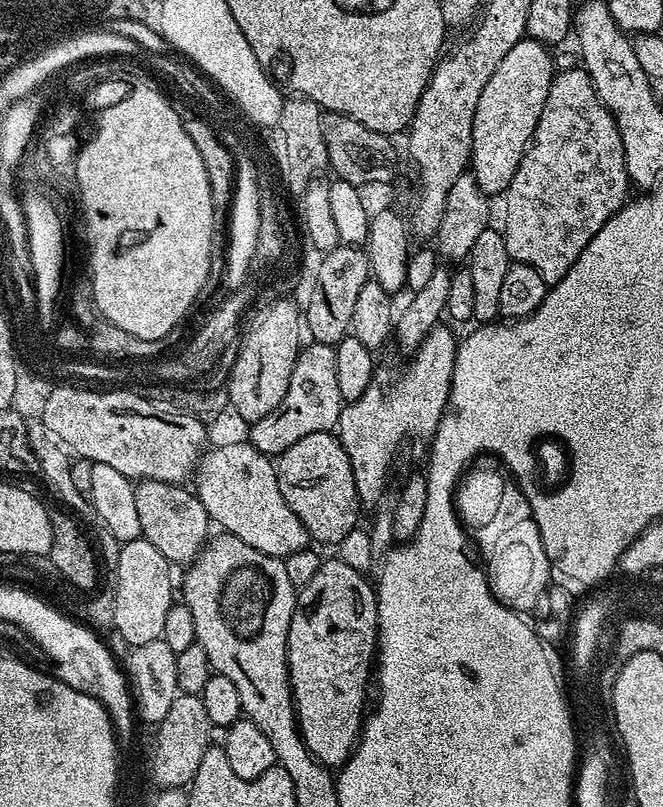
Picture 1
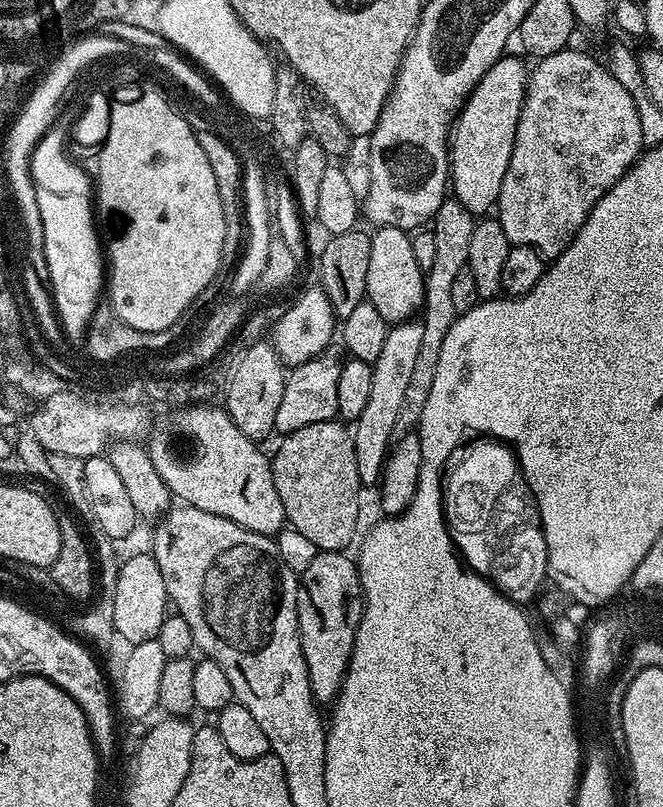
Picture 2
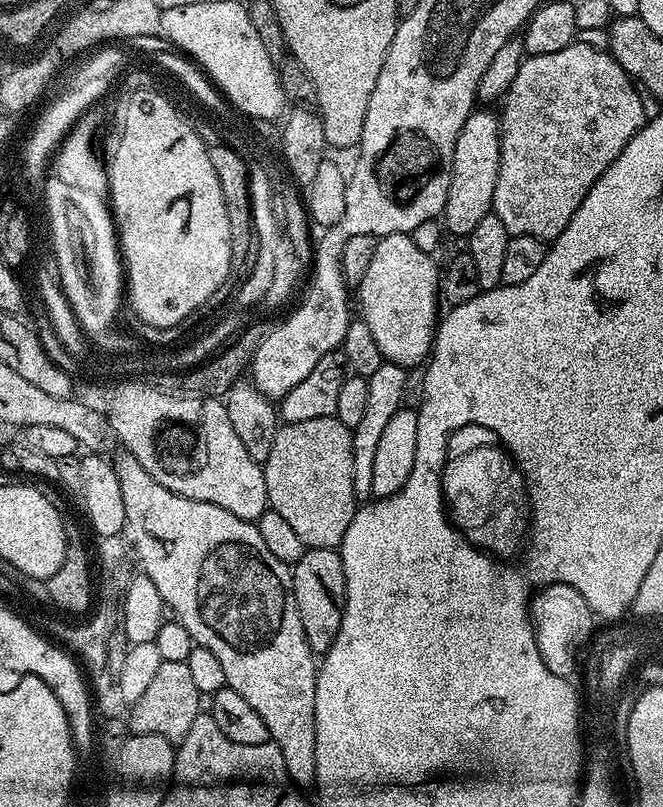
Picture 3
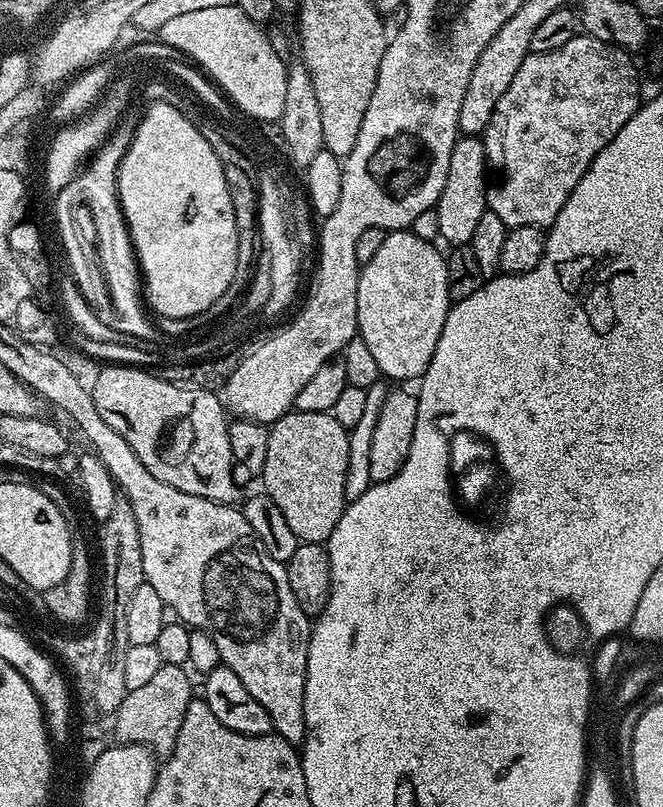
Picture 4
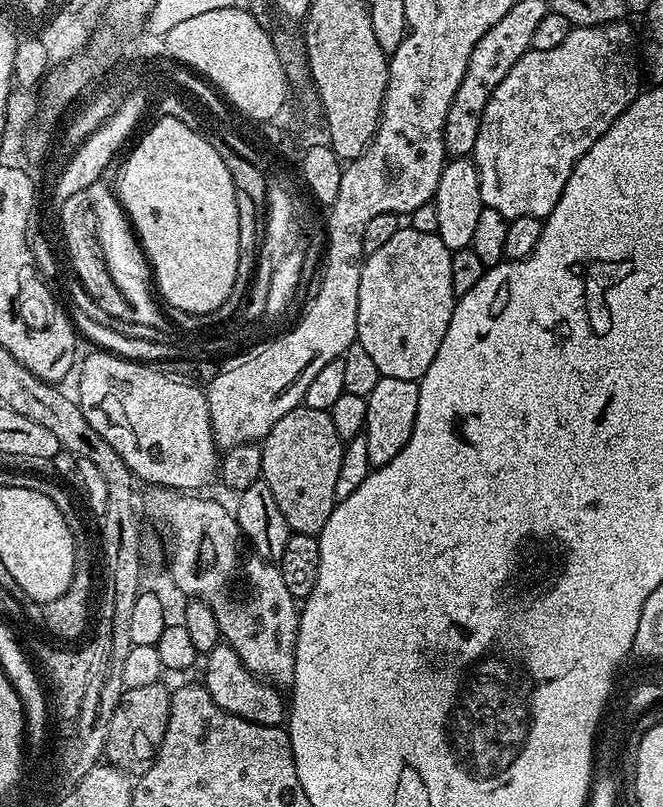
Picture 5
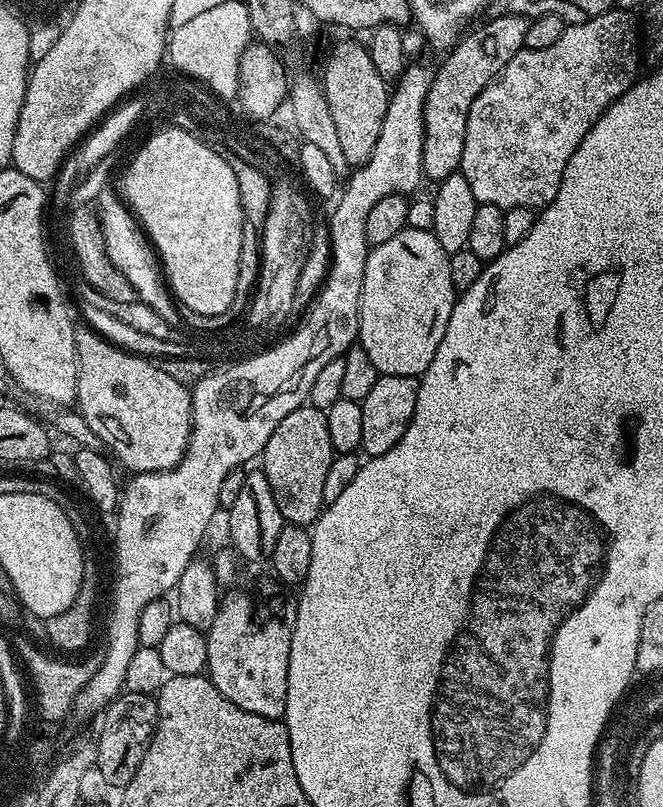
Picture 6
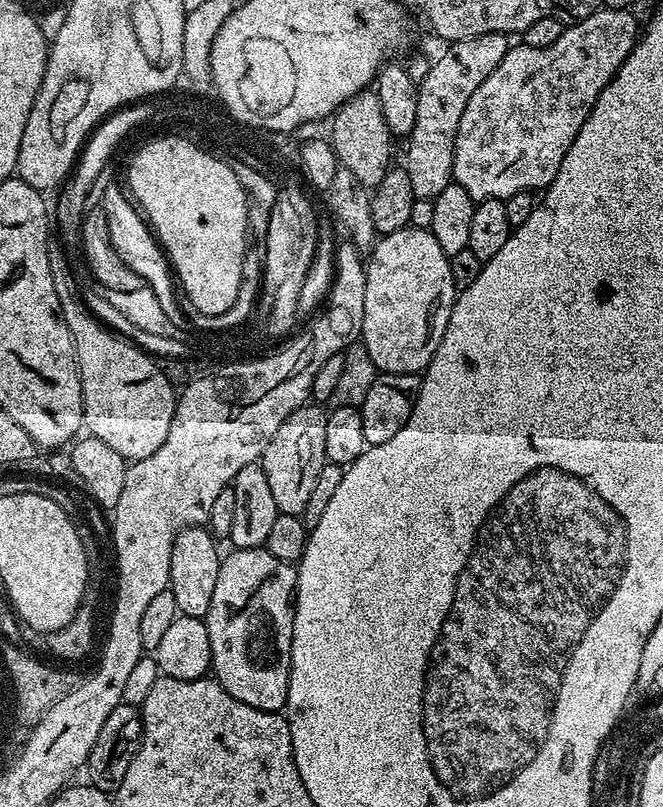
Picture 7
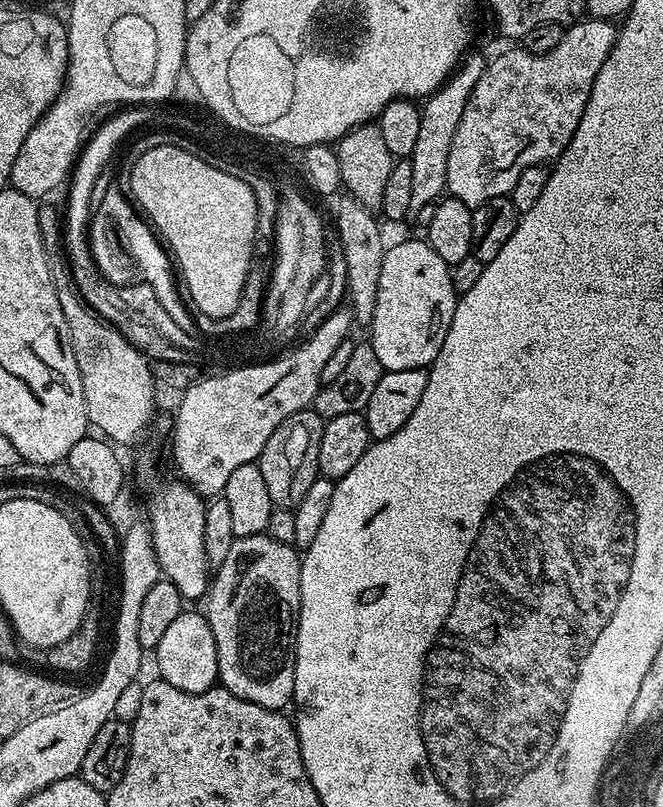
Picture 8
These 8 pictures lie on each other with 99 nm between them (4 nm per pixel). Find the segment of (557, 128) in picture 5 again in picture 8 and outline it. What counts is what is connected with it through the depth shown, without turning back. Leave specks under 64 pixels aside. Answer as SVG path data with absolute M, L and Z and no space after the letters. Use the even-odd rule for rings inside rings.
M581 18L565 27L562 42L554 50L529 52L517 46L489 59L482 78L478 78L478 86L474 86L466 102L466 110L462 110L462 122L458 122L454 142L450 142L450 159L446 161L447 195L467 208L477 208L490 198L508 196L522 170L561 156L570 138L574 138L578 122L582 122L582 110L586 110L594 78L598 78L598 70L602 70L602 62L606 62L617 35L617 25L611 20Z

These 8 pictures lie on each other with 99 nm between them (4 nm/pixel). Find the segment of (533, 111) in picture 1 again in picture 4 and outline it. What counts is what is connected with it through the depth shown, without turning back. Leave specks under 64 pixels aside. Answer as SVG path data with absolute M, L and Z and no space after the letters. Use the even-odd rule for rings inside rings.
M461 135L456 141L454 150L450 150L450 174L446 174L446 186L442 186L442 194L435 206L438 214L439 239L445 240L448 246L468 246L474 238L474 230L482 214L488 211L488 159L484 149L484 141L478 136Z

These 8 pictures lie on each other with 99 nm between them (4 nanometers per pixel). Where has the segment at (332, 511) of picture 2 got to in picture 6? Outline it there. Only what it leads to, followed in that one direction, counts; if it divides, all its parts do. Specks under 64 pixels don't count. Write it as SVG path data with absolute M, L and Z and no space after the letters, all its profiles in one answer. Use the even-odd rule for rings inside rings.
M305 406L286 414L286 418L278 422L278 430L270 434L270 442L264 447L262 470L270 482L274 502L278 502L278 510L287 523L311 526L324 511L322 486L333 455L328 418L321 409Z

